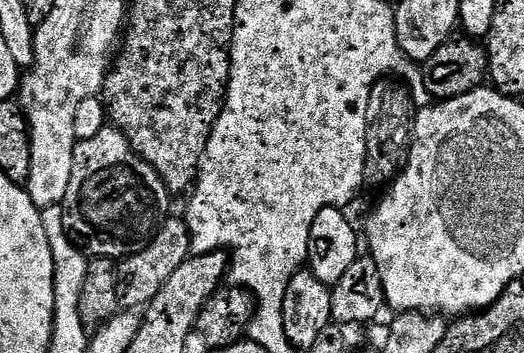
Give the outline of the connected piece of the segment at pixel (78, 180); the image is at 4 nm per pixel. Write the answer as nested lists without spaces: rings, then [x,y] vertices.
[[[105,126],[85,140],[84,137],[77,139],[74,170],[70,170],[70,187],[66,189],[62,207],[68,237],[81,252],[92,258],[104,257],[115,262],[133,256],[138,251],[137,246],[147,244],[169,215],[168,199],[170,193],[163,178],[132,149],[128,139],[118,129]]]

